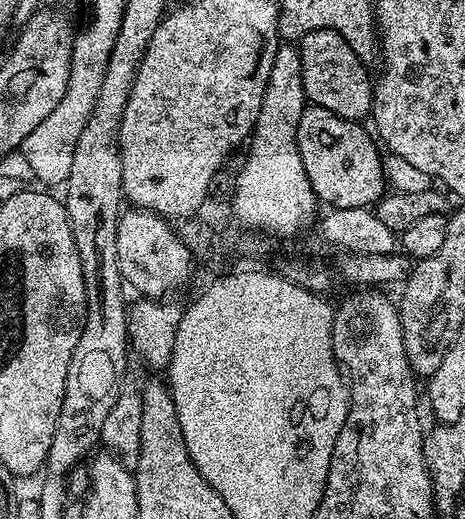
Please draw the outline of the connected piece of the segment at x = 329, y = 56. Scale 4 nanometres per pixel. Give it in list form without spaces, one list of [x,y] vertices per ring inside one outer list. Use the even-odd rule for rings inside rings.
[[[314,30],[300,37],[298,47],[305,97],[342,118],[363,121],[372,111],[374,80],[371,75],[368,77],[369,69],[350,50],[346,38],[334,30]]]

